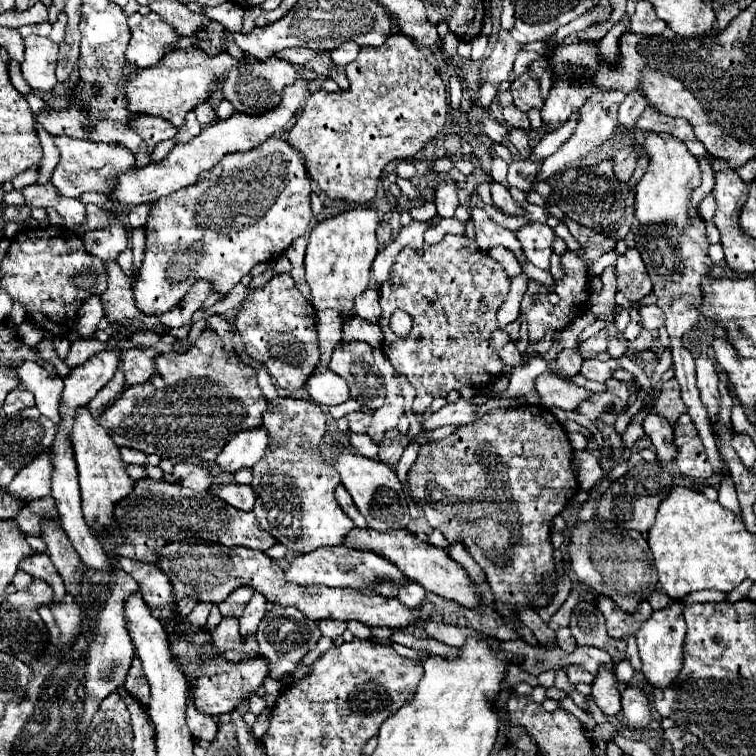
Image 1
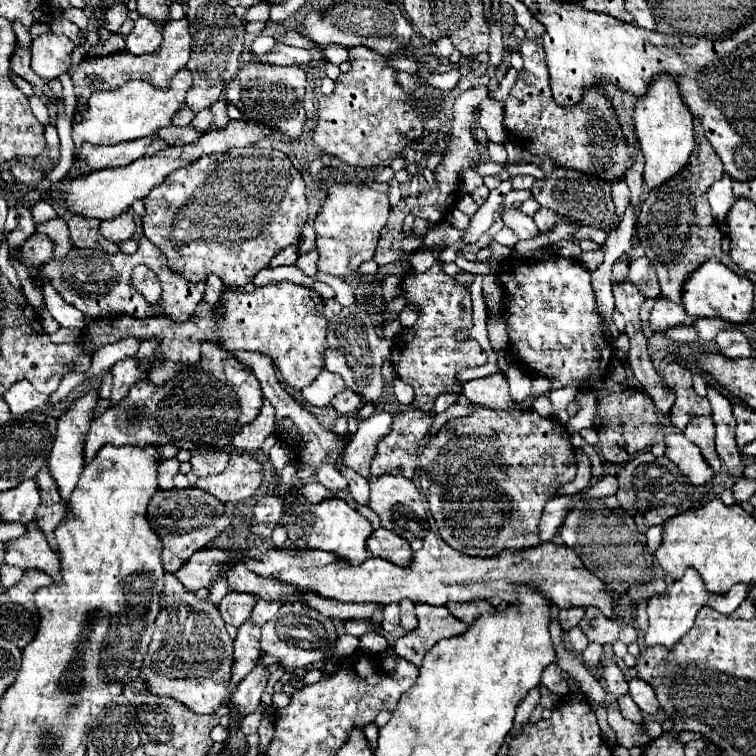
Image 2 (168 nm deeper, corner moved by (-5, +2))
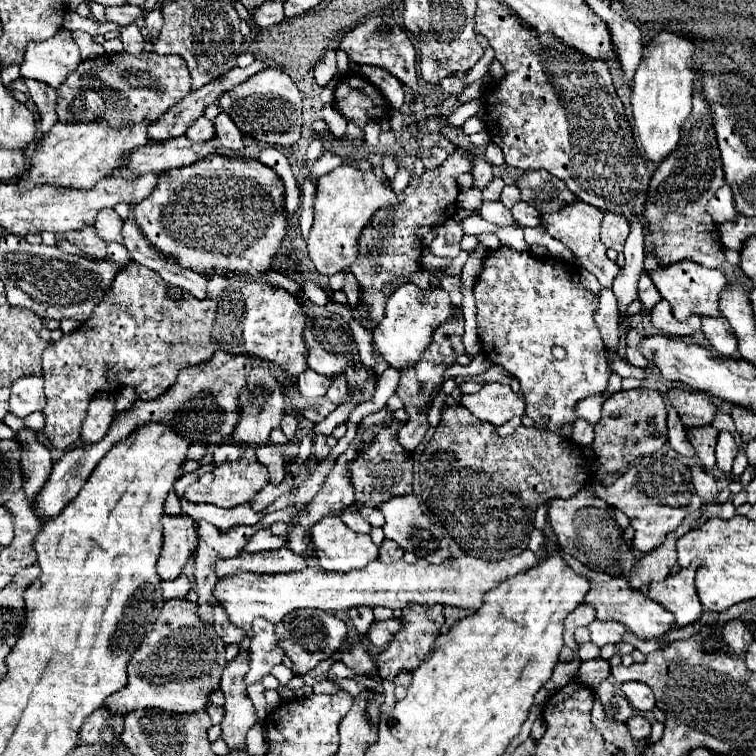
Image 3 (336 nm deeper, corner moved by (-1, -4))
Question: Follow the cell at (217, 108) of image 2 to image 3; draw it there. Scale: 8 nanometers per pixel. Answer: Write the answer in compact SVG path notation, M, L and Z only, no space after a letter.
M220 113L216 119L216 137L222 143L222 147L230 149L230 151L242 151L244 149L244 141L242 141L242 133L240 129L230 121L230 117L226 113Z

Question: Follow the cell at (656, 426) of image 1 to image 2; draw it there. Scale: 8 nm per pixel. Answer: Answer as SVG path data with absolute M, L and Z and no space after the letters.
M668 433L666 435L666 457L680 467L680 471L694 483L704 485L710 483L714 477L714 471L706 465L706 461L700 455L700 449L688 441L682 433Z

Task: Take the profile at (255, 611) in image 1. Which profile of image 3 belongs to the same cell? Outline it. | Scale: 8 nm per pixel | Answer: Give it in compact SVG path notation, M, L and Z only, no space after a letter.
M238 653L238 657L224 667L222 673L222 691L226 697L224 721L222 721L222 739L230 751L246 749L246 733L258 721L256 711L246 695L244 675L248 673L248 653Z

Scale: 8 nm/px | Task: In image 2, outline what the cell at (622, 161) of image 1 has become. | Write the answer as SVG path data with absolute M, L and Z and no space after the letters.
M620 177L618 181L612 183L612 199L616 203L616 211L622 215L624 209L628 207L628 201L630 201L630 189L628 189L624 177Z

